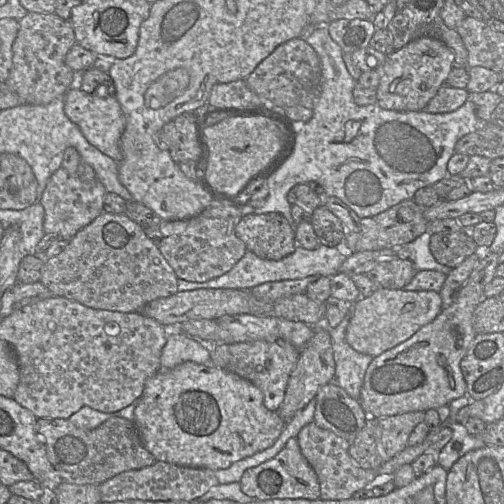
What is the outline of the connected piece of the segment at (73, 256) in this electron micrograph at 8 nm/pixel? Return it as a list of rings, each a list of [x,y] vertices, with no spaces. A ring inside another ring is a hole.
[[[103,212],[69,240],[60,254],[44,261],[39,282],[54,296],[65,297],[93,309],[131,313],[141,312],[149,302],[177,293],[177,279],[158,245],[146,236],[141,225],[126,214]]]

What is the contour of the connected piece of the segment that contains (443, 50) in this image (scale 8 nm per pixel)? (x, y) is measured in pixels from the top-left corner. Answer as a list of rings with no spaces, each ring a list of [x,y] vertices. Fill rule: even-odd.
[[[419,37],[386,55],[377,87],[377,104],[385,110],[400,112],[421,111],[437,94],[454,67],[455,54],[444,42]]]

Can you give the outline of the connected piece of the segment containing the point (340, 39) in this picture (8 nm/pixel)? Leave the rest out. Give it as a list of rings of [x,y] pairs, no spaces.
[[[338,19],[329,23],[328,31],[343,52],[352,54],[369,45],[376,28],[368,19]]]

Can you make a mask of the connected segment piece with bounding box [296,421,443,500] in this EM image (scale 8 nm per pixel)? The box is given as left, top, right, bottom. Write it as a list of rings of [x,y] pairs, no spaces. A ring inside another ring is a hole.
[[[314,421],[305,425],[298,433],[297,440],[301,453],[316,472],[320,483],[320,499],[322,500],[346,500],[353,497],[358,490],[372,485],[377,481],[390,477],[404,464],[411,464],[435,442],[443,427],[440,426],[429,430],[425,440],[415,446],[407,446],[403,451],[393,458],[385,461],[377,469],[363,469],[359,467],[349,455],[350,442],[336,435],[330,430],[319,427]]]

